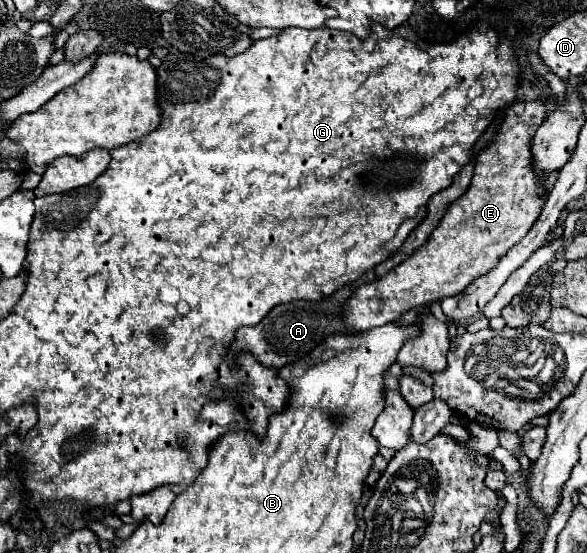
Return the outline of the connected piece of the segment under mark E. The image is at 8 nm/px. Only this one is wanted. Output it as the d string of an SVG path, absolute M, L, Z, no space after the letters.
M540 98L532 102L516 102L504 110L504 120L496 136L476 156L474 176L468 190L446 208L430 238L386 276L362 284L354 292L344 310L346 322L354 332L388 324L398 320L400 314L410 308L462 292L474 278L494 268L498 258L526 236L534 220L540 216L542 204L546 204L546 198L538 196L538 180L548 184L548 188L554 188L554 180L558 178L558 172L538 176L538 172L534 172L534 160L530 160L530 144L544 116L546 100Z

